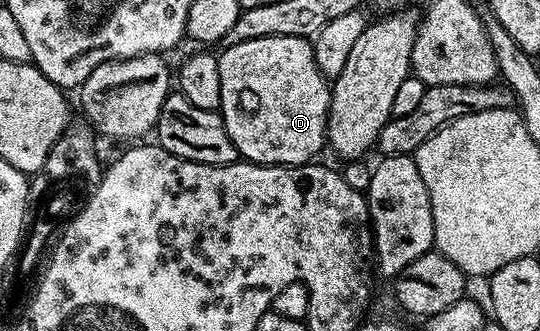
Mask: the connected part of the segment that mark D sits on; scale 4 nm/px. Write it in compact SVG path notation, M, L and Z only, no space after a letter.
M266 36L265 38L253 38L249 42L232 44L224 47L218 53L219 73L221 74L221 102L218 111L223 117L223 125L233 142L233 146L239 151L244 161L253 164L281 164L294 166L305 164L316 159L315 156L322 148L325 148L325 141L329 131L327 123L327 112L331 109L331 84L328 77L321 74L321 70L315 61L315 49L310 39L301 36Z

